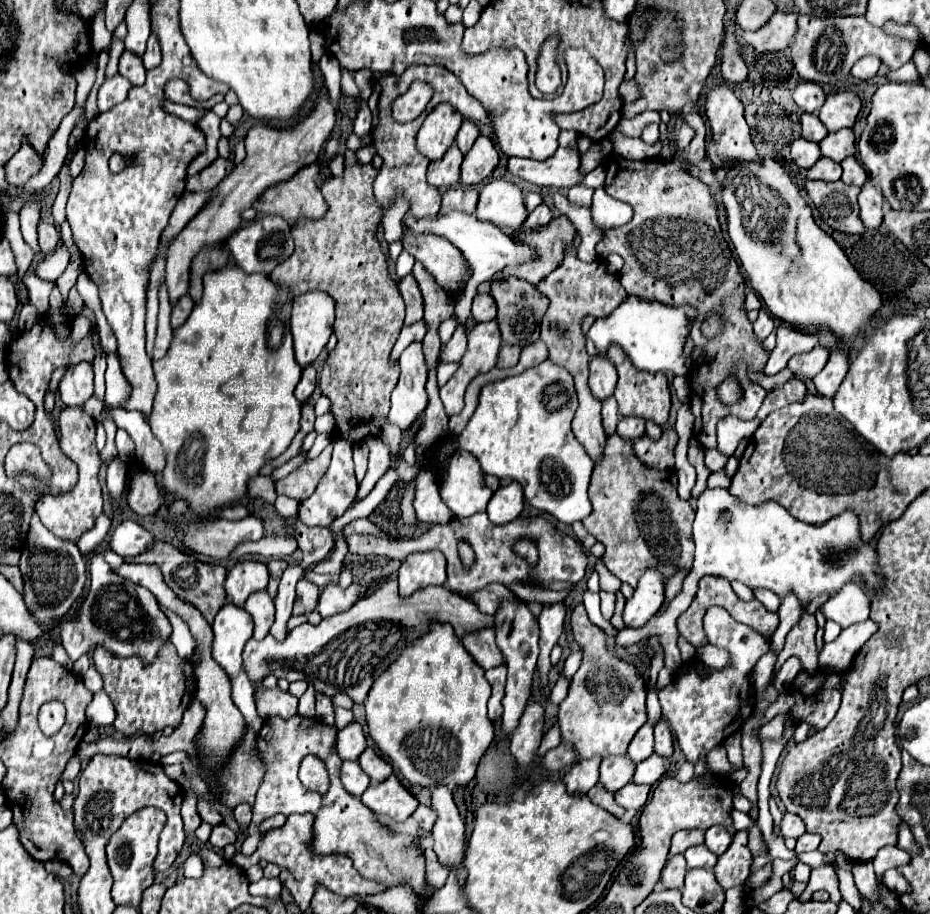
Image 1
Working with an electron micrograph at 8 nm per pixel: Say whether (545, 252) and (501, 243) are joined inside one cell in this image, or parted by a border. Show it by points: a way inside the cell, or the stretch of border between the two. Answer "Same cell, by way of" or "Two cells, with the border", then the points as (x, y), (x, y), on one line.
Two cells, with the border (486, 280), (493, 278), (494, 274), (502, 271), (505, 267), (516, 267), (535, 258), (534, 248), (521, 245), (521, 242), (513, 239), (512, 234)

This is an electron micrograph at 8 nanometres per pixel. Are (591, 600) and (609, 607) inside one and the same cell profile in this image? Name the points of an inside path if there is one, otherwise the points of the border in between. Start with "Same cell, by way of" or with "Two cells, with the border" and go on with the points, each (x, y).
Two cells, with the border (598, 593), (600, 596), (600, 608), (602, 616), (606, 620), (610, 621)

